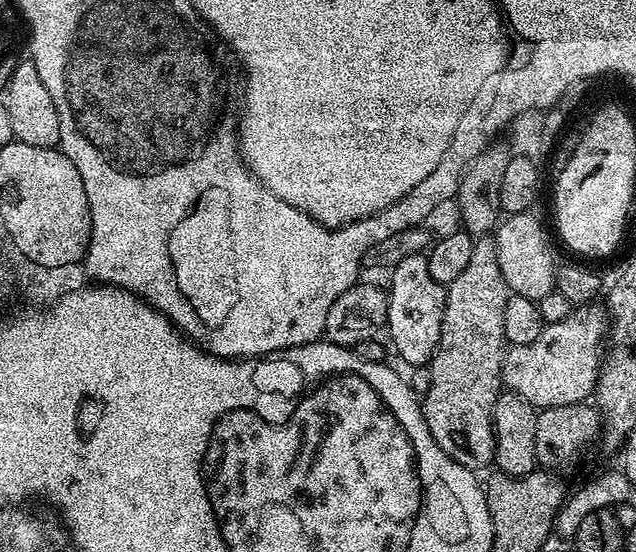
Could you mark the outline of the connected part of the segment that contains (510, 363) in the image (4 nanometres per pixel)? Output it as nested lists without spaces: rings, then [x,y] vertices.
[[[589,303],[573,308],[572,314],[566,319],[545,325],[542,335],[538,335],[534,343],[513,345],[505,352],[504,366],[500,372],[503,388],[529,401],[537,411],[587,402],[596,392],[596,380],[600,377],[600,367],[606,356],[606,338],[609,333],[610,318],[603,304]]]

